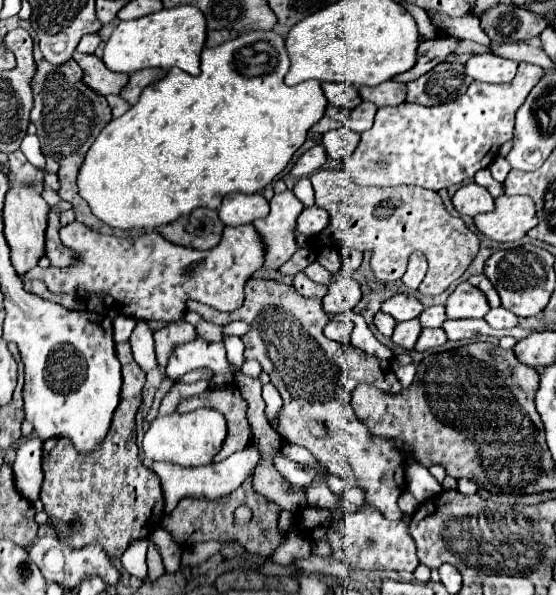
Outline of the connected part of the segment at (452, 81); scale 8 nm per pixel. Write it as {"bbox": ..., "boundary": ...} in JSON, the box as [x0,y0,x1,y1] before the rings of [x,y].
{"bbox":[408,61,472,107],"boundary":[[[444,61],[416,81],[408,83],[408,103],[420,103],[436,107],[448,101],[456,101],[466,93],[472,79],[464,73],[464,63]]]}

